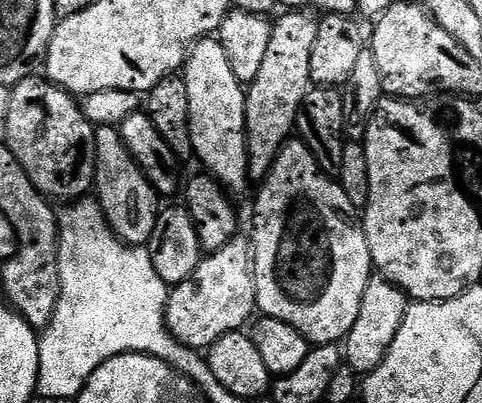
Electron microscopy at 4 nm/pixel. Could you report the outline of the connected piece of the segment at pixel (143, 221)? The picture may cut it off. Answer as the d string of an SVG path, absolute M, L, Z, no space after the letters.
M96 127L95 156L97 157L95 198L101 203L101 210L109 222L109 227L117 233L117 237L125 245L145 246L155 228L155 220L159 213L157 191L145 179L144 172L138 168L137 161L131 156L118 127Z

